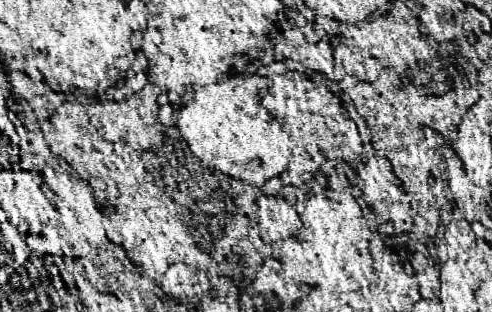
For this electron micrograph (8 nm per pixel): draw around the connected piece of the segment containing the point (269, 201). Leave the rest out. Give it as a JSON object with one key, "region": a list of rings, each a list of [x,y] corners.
{"region":[[[258,194],[256,196],[256,218],[260,236],[266,242],[280,240],[290,232],[296,232],[302,224],[298,212],[284,202],[280,196]]]}

